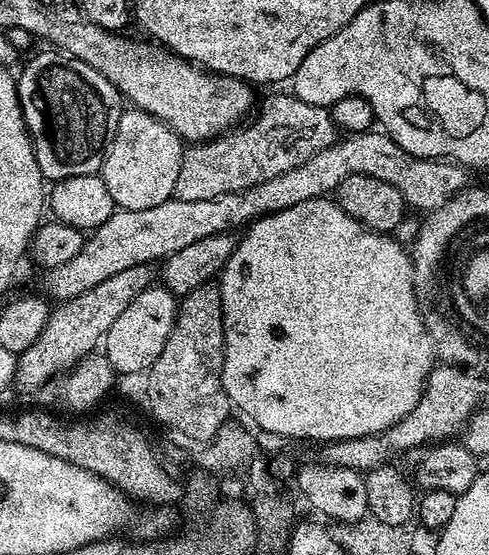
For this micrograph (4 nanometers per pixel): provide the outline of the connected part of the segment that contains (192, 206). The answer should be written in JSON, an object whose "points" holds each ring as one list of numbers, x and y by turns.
{"points":[[374,133,352,134,343,137,343,142,342,139,336,140,324,152,312,156,312,160,300,164,300,168,292,168,292,172,284,172,284,176,276,176,273,180,266,180,264,184,256,184,247,190,228,192,212,200,180,200,172,197,164,204,156,204,156,208,143,210,115,209,110,218,104,220,104,224,97,226,83,241,80,252,76,252,76,256,72,256,68,264,60,264,60,268,45,275,45,293,51,299,58,298,54,300,59,303,66,302,96,288,100,280,108,280,108,276,116,276,116,272,124,272,145,262,161,263,168,256,180,252,180,248,196,244,196,240,238,232,265,214,292,208,292,204,300,204,304,200,333,195,338,185,348,180,348,176,359,174,384,180,392,184,392,188,396,188,400,196,404,196,407,207,414,209,415,206,421,212,440,208,459,190,467,189,466,167,451,160,418,158,406,152,387,133]]}

